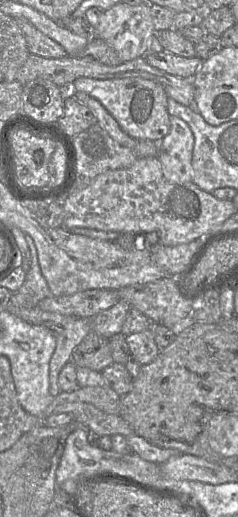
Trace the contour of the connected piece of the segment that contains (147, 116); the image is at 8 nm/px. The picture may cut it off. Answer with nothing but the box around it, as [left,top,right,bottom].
[70,77,170,141]

